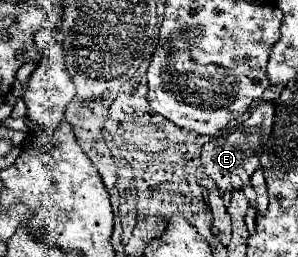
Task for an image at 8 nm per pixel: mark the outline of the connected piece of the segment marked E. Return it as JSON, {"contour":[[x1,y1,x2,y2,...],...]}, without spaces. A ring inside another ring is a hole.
{"contour":[[261,102,245,122,221,130,217,136,213,136,211,142,203,146,201,164,205,168,205,174,215,180,221,194,231,194,233,190,243,190,245,186,251,186,251,176,259,168,259,154,263,152,265,140,271,134,273,116,273,102]]}

